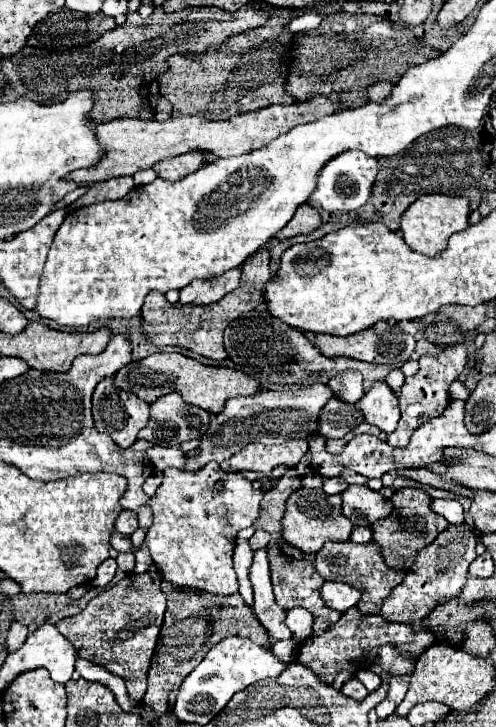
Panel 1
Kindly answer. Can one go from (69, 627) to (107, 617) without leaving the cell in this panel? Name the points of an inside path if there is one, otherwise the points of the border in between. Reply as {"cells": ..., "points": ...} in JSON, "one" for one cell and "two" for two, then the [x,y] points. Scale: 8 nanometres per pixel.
{"cells":"one","points":[[72,628],[109,625]]}

